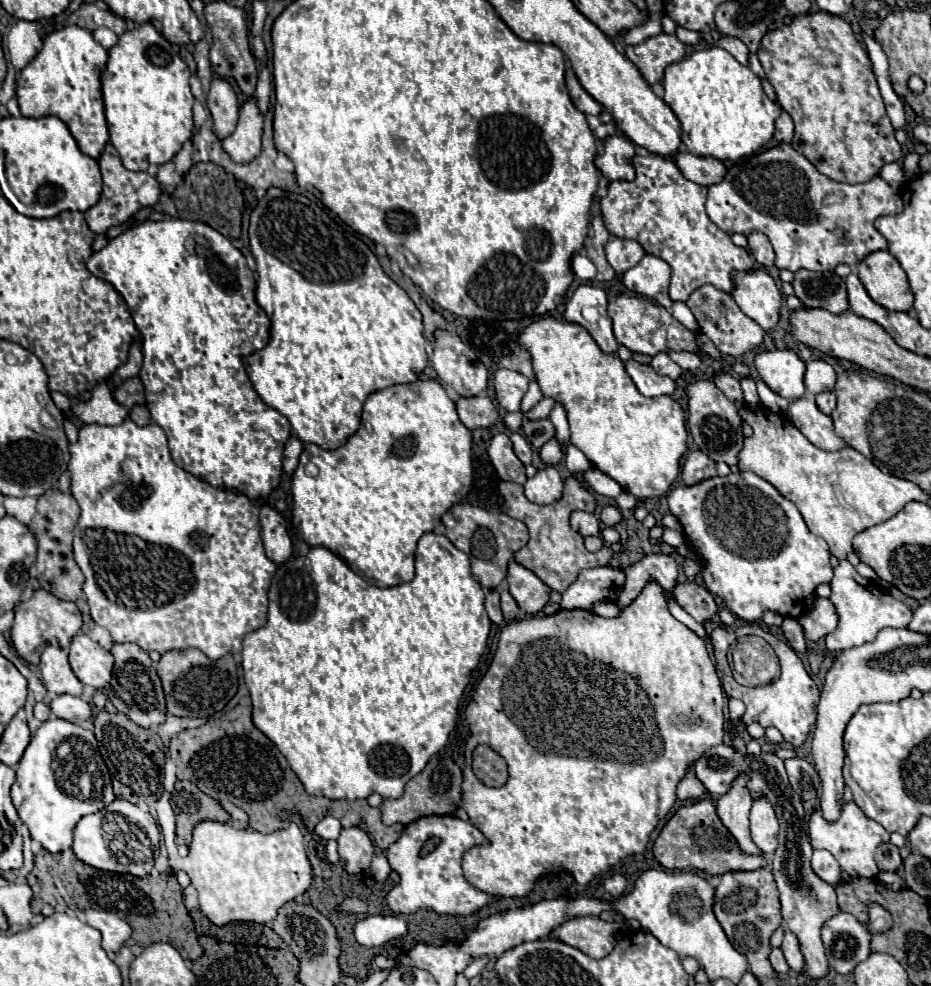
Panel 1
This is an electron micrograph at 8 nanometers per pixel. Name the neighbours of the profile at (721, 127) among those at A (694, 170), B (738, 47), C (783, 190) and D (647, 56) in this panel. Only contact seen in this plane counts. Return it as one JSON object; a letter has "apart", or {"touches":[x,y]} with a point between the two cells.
{"A":{"touches":[706,156]},"B":{"touches":[730,54]},"C":{"touches":[743,156]},"D":{"touches":[670,64]}}

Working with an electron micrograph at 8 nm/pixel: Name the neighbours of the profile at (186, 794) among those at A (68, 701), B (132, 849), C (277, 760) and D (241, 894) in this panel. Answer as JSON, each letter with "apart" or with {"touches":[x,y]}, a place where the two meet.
{"A":"apart","B":"apart","C":{"touches":[206,793]},"D":{"touches":[206,820]}}

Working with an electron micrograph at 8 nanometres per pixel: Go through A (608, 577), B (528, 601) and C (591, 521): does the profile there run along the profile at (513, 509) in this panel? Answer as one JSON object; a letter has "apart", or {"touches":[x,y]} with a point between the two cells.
{"A":{"touches":[582,570]},"B":{"touches":[532,572]},"C":{"touches":[571,525]}}

